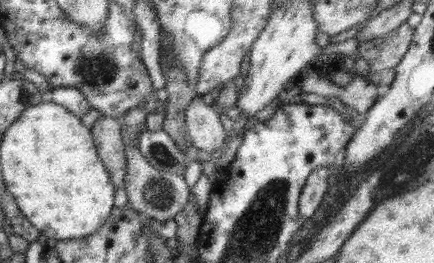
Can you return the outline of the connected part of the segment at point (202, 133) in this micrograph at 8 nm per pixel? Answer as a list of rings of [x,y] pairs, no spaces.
[[[196,95],[185,109],[187,137],[194,147],[212,153],[220,149],[226,139],[226,130],[219,118],[220,113]]]

